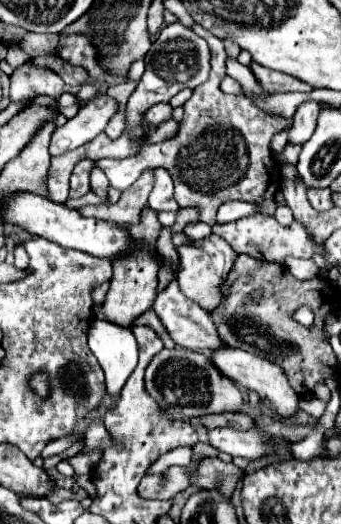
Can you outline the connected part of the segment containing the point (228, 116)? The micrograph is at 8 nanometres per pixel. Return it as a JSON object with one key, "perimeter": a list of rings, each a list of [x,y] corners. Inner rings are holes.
{"perimeter":[[[201,25],[193,31],[203,37],[211,47],[211,73],[205,85],[193,89],[191,99],[183,105],[183,121],[177,133],[163,143],[145,145],[137,155],[125,159],[104,158],[97,165],[109,180],[110,187],[123,192],[147,169],[163,168],[169,171],[175,183],[175,201],[179,207],[199,209],[199,221],[213,225],[219,205],[225,201],[247,201],[257,207],[257,213],[275,215],[275,191],[281,183],[281,171],[271,151],[273,135],[289,129],[293,119],[269,117],[261,113],[247,97],[227,95],[219,89],[225,77],[225,47],[223,41],[213,37]]]}

